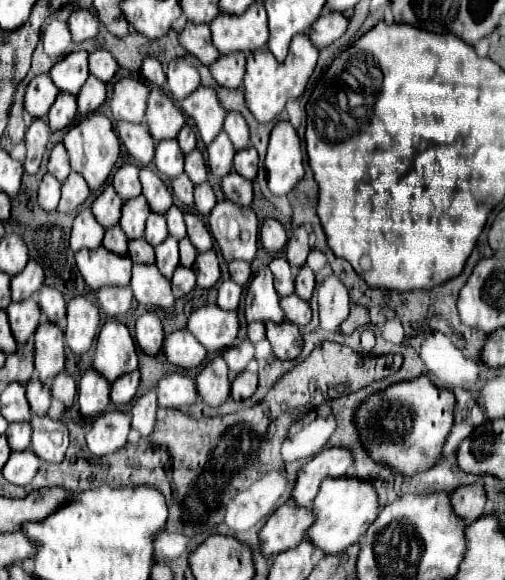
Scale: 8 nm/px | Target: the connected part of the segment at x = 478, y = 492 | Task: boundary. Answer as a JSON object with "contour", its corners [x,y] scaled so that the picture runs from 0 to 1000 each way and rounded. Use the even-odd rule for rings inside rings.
{"contour":[[[943,829],[927,840],[907,840],[895,850],[895,874],[899,881],[923,895],[923,902],[943,898],[962,874],[962,843],[954,829]]]}

